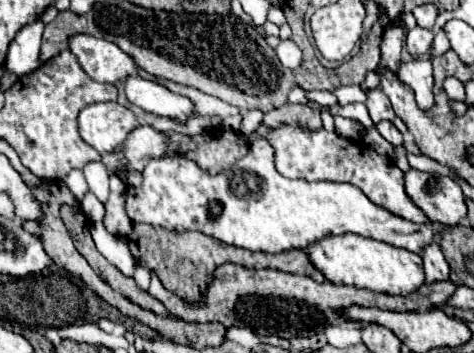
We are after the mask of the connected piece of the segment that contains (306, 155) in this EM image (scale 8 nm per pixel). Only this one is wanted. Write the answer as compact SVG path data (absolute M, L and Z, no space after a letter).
M261 123L253 133L237 133L241 145L251 145L257 139L267 139L275 151L275 169L289 179L305 181L343 181L359 187L375 205L391 211L413 223L429 223L427 215L415 207L403 189L403 171L387 157L361 141L349 141L335 131L307 129L299 123L281 123L279 127L267 127Z

